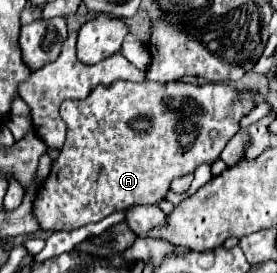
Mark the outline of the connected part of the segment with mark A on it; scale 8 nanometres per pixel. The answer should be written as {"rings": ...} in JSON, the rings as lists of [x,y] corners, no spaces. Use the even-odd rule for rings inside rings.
{"rings":[[[113,82],[109,86],[95,86],[95,90],[89,92],[89,96],[83,98],[83,100],[65,100],[61,104],[61,118],[67,124],[67,140],[65,140],[65,146],[61,148],[61,156],[53,162],[51,174],[45,180],[43,188],[39,190],[39,194],[35,198],[35,206],[33,206],[33,212],[35,212],[41,228],[43,230],[53,230],[53,232],[55,230],[75,230],[75,228],[81,228],[81,226],[91,224],[91,222],[101,222],[109,214],[125,210],[133,204],[157,204],[159,200],[165,198],[165,192],[169,190],[169,184],[171,184],[173,178],[191,174],[199,164],[205,164],[205,162],[213,164],[219,158],[219,154],[225,148],[225,144],[229,142],[229,138],[239,130],[241,116],[257,106],[255,98],[257,98],[255,94],[251,94],[251,92],[249,94],[245,94],[245,92],[239,94],[237,88],[227,86],[227,84],[195,86],[195,84],[187,84],[187,82],[167,82],[167,84],[161,84],[161,82],[141,82],[141,84]]]}

